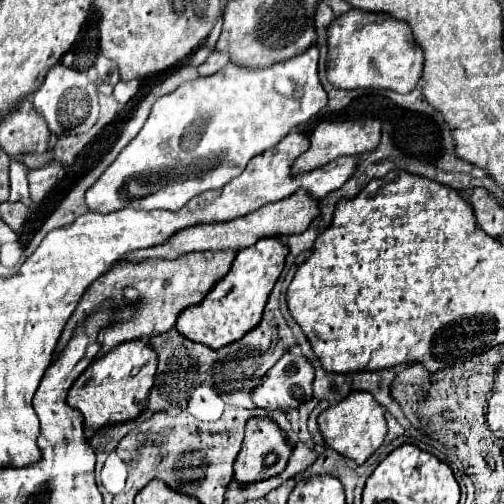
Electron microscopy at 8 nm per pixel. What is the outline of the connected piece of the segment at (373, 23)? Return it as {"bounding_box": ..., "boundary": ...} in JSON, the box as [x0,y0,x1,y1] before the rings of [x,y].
{"bounding_box":[328,9,424,93],"boundary":[[[352,9],[328,27],[328,79],[338,89],[392,89],[410,93],[422,77],[424,51],[402,21],[386,13]]]}

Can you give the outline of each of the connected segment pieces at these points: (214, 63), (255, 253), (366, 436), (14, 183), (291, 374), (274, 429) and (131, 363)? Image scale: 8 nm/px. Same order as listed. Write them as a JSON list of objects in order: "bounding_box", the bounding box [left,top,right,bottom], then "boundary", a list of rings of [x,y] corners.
[{"bounding_box":[198,51,228,75],"boundary":[[[212,51],[212,53],[208,55],[208,59],[198,67],[198,71],[200,71],[200,75],[214,75],[214,73],[218,73],[226,63],[228,63],[228,53]]]},{"bounding_box":[176,237,290,349],"boundary":[[[276,237],[260,239],[256,245],[240,249],[224,281],[216,283],[216,287],[204,297],[204,301],[180,313],[176,321],[178,331],[188,339],[196,343],[204,343],[212,349],[220,349],[228,343],[242,339],[246,331],[252,331],[260,323],[268,295],[272,293],[272,287],[284,269],[284,261],[288,253],[290,253],[288,245]]]},{"bounding_box":[318,391,386,465],"boundary":[[[352,391],[346,399],[342,399],[336,405],[330,405],[326,411],[318,417],[318,427],[322,431],[324,441],[328,447],[338,451],[340,455],[356,461],[362,465],[384,441],[386,437],[386,419],[380,403],[372,397],[372,393],[366,391]]]},{"bounding_box":[10,161,32,205],"boundary":[[[12,161],[10,165],[10,201],[22,201],[24,205],[32,205],[30,191],[28,191],[28,179],[26,179],[26,167],[22,163]]]},{"bounding_box":[252,353,314,409],"boundary":[[[286,353],[266,375],[264,383],[252,391],[256,407],[296,409],[314,397],[314,369],[304,355]]]},{"bounding_box":[234,417,292,483],"boundary":[[[254,417],[246,425],[242,449],[234,461],[234,479],[240,483],[256,483],[256,481],[270,479],[274,475],[278,475],[280,471],[284,471],[290,453],[292,453],[292,449],[288,445],[284,433],[280,431],[280,427],[268,417],[262,417],[262,419]]]},{"bounding_box":[68,341,158,431],"boundary":[[[126,341],[116,345],[106,355],[98,357],[72,385],[68,393],[70,407],[84,415],[88,431],[100,431],[104,427],[126,423],[136,419],[148,409],[148,395],[154,385],[154,373],[158,367],[158,355],[148,341]]]}]

